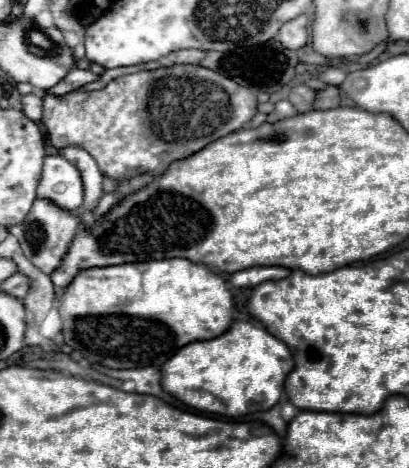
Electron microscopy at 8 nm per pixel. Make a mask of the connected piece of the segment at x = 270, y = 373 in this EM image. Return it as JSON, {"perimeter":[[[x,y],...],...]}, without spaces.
{"perimeter":[[[232,321],[230,329],[208,341],[194,341],[168,359],[160,371],[160,385],[184,405],[220,415],[244,417],[272,409],[284,389],[286,375],[294,369],[294,359],[286,343],[270,335],[264,327],[248,321]]]}

